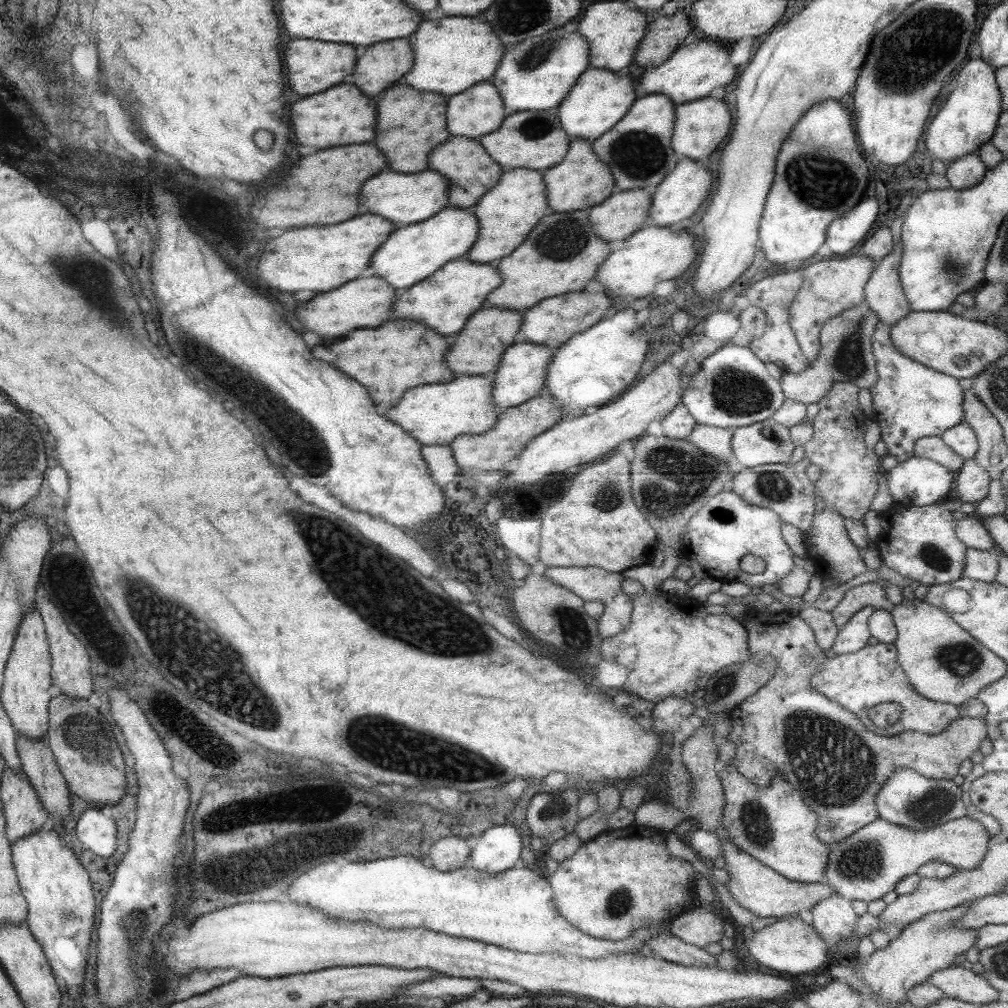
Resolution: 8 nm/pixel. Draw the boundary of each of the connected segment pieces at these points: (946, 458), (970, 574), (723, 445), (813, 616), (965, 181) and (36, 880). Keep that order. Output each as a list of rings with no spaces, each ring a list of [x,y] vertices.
[[[926,436],[915,442],[914,455],[920,458],[935,460],[945,466],[950,472],[957,472],[962,468],[965,459],[958,456],[940,436]]]
[[[967,548],[964,577],[990,584],[997,580],[996,576],[998,573],[999,562],[996,551]]]
[[[697,424],[688,436],[688,440],[705,452],[722,462],[728,462],[733,457],[733,429]]]
[[[805,607],[798,613],[814,631],[817,645],[825,652],[831,653],[839,628],[835,625],[830,611],[816,607]]]
[[[974,152],[948,163],[945,176],[951,188],[962,190],[973,188],[984,180],[987,169],[980,155]]]
[[[50,823],[31,835],[24,836],[22,840],[12,843],[11,855],[22,894],[28,903],[26,921],[30,930],[43,948],[53,972],[64,980],[66,986],[63,990],[64,994],[68,988],[72,998],[80,998],[86,960],[88,960],[88,945],[92,942],[92,928],[94,928],[94,920],[96,920],[96,900],[88,871],[80,863],[79,858],[74,855],[74,851],[62,840],[62,835],[64,836],[64,832],[58,832],[57,825]]]

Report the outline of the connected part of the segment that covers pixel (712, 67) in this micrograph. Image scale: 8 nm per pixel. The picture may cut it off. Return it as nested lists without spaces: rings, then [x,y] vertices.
[[[697,40],[693,44],[686,44],[685,46],[679,46],[679,48],[670,56],[670,59],[666,60],[664,64],[651,69],[637,71],[636,90],[638,95],[642,95],[642,90],[646,94],[660,93],[669,96],[673,100],[675,105],[680,102],[688,102],[688,100],[696,100],[696,98],[702,98],[702,96],[708,96],[714,88],[718,86],[728,86],[732,80],[737,79],[738,70],[734,64],[730,64],[730,48],[731,45],[718,44],[716,40]]]

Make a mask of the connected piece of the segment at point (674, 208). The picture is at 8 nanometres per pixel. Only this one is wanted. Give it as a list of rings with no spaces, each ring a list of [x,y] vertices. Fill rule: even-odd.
[[[680,157],[676,168],[667,174],[665,180],[652,193],[649,223],[669,227],[684,218],[690,218],[708,198],[712,184],[714,184],[714,176],[712,176],[712,165],[709,161],[701,162],[688,157]]]

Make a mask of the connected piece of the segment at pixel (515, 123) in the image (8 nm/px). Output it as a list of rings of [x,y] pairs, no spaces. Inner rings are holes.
[[[558,109],[509,112],[500,128],[480,138],[482,146],[504,170],[522,167],[546,171],[564,160],[571,141],[561,127]]]

